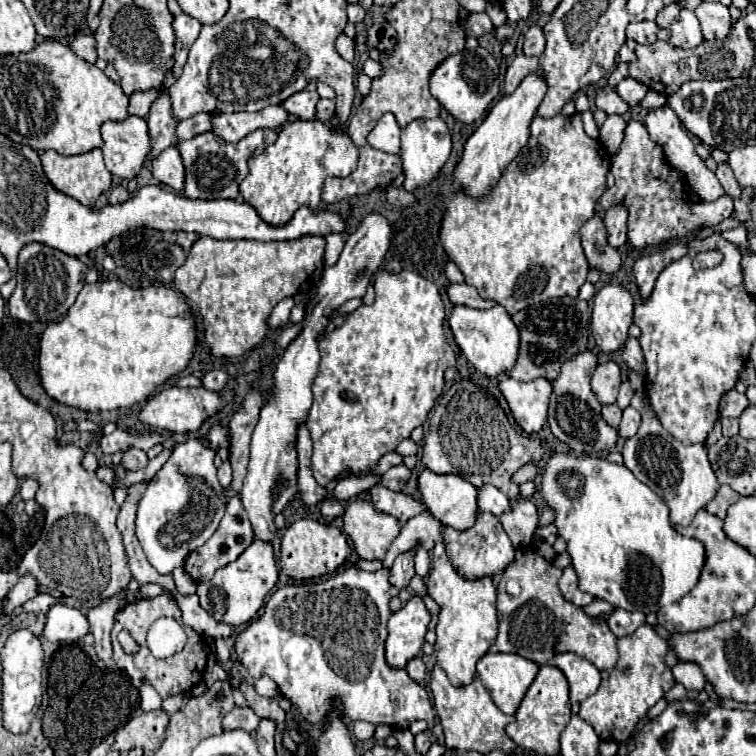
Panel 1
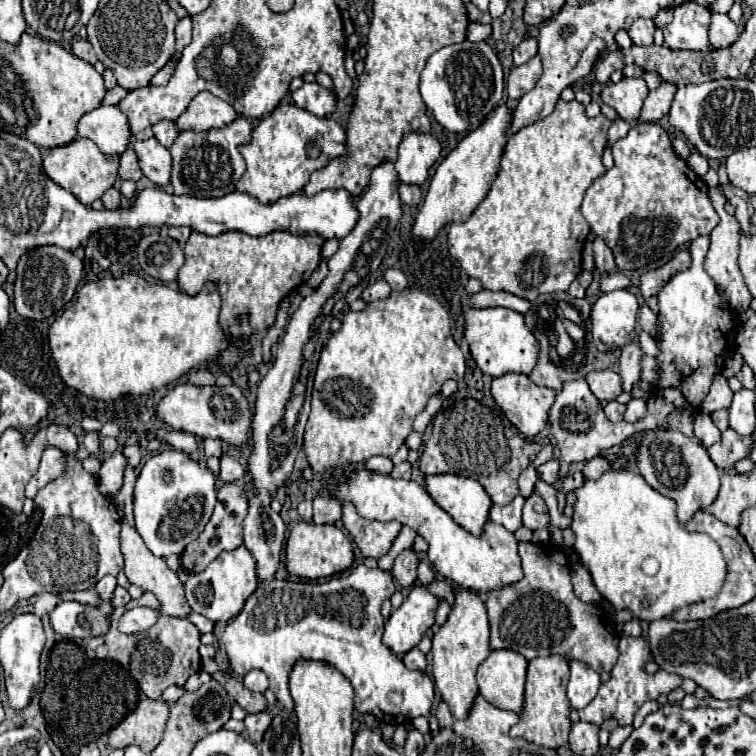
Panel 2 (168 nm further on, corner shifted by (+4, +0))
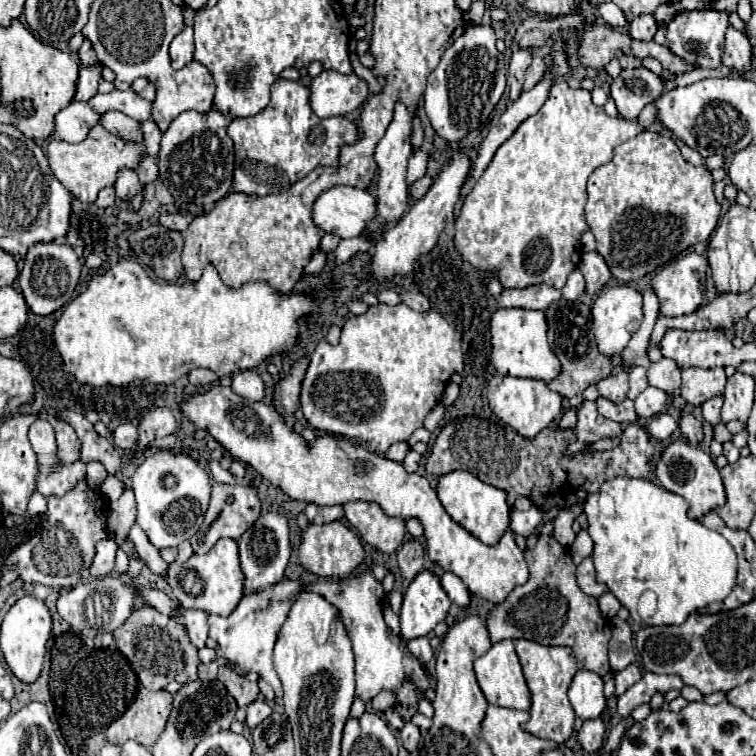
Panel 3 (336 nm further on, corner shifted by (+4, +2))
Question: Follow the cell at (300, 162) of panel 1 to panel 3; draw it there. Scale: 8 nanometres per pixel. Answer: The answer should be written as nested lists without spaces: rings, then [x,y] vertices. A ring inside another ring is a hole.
[[[279,78],[271,86],[271,102],[255,116],[233,118],[227,134],[235,142],[233,190],[245,194],[279,194],[317,166],[337,166],[343,144],[357,142],[357,126],[345,116],[319,118],[309,106],[311,90],[299,80]]]

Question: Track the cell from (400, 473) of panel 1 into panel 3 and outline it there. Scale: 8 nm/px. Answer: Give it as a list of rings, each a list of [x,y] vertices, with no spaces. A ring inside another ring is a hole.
[[[411,450],[407,456],[405,456],[405,460],[403,460],[403,466],[405,466],[405,470],[407,472],[417,472],[419,470],[419,462],[421,462],[421,454],[419,452],[415,452],[415,450]]]

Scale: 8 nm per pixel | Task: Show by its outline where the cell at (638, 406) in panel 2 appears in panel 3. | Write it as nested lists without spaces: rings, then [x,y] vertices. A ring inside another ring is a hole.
[[[645,388],[637,398],[635,398],[635,410],[639,414],[639,418],[643,420],[651,420],[657,414],[667,412],[671,404],[671,396],[659,388]]]

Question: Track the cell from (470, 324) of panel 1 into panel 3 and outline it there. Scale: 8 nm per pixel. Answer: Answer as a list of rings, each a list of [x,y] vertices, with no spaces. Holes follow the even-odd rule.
[[[501,308],[491,318],[491,362],[499,374],[551,382],[559,374],[559,358],[547,342],[547,320],[541,310]]]

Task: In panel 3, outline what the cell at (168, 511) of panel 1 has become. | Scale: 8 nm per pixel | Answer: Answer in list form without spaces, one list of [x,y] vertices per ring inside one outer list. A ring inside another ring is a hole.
[[[157,450],[137,466],[133,492],[137,500],[137,524],[147,532],[155,548],[167,548],[179,546],[199,530],[209,506],[211,480],[193,458],[171,450]]]

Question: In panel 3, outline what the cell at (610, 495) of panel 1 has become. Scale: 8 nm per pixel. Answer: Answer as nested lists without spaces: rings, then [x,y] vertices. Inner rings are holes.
[[[619,476],[603,482],[599,492],[587,498],[583,510],[589,520],[589,534],[595,542],[593,560],[597,568],[597,580],[609,586],[609,590],[631,612],[631,618],[637,624],[647,624],[647,626],[683,624],[683,620],[687,620],[687,616],[697,612],[699,608],[705,608],[711,602],[719,602],[727,598],[727,594],[735,586],[735,576],[737,576],[735,550],[719,532],[713,532],[703,524],[699,524],[697,520],[691,520],[687,516],[687,502],[677,494],[667,492],[665,488],[649,480]],[[645,590],[657,592],[659,608],[655,616],[643,620],[637,614],[637,602]]]

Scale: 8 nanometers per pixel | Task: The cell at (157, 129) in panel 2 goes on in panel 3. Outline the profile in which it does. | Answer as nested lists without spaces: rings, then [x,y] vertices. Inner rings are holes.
[[[153,120],[139,122],[143,130],[143,140],[141,142],[127,142],[111,132],[107,132],[101,124],[91,128],[87,138],[79,144],[71,144],[65,140],[53,138],[47,146],[47,156],[49,156],[49,166],[53,174],[59,178],[59,182],[81,202],[93,202],[99,194],[99,190],[113,186],[117,172],[123,168],[137,170],[139,160],[143,156],[157,156],[159,154],[159,142],[161,142],[161,130]]]

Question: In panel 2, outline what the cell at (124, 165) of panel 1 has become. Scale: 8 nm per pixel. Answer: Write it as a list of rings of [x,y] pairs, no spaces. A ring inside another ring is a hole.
[[[99,106],[97,110],[87,112],[77,124],[79,136],[93,140],[99,150],[107,156],[121,156],[129,146],[127,138],[131,138],[131,128],[127,126],[127,118],[115,106]]]

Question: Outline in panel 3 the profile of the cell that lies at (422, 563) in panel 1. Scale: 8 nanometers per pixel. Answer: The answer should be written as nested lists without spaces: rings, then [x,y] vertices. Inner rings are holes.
[[[445,572],[441,576],[441,586],[445,588],[445,592],[449,594],[451,602],[457,602],[459,608],[467,608],[471,602],[471,592],[467,590],[467,586],[463,584],[463,580],[459,576],[455,576],[453,572]]]

